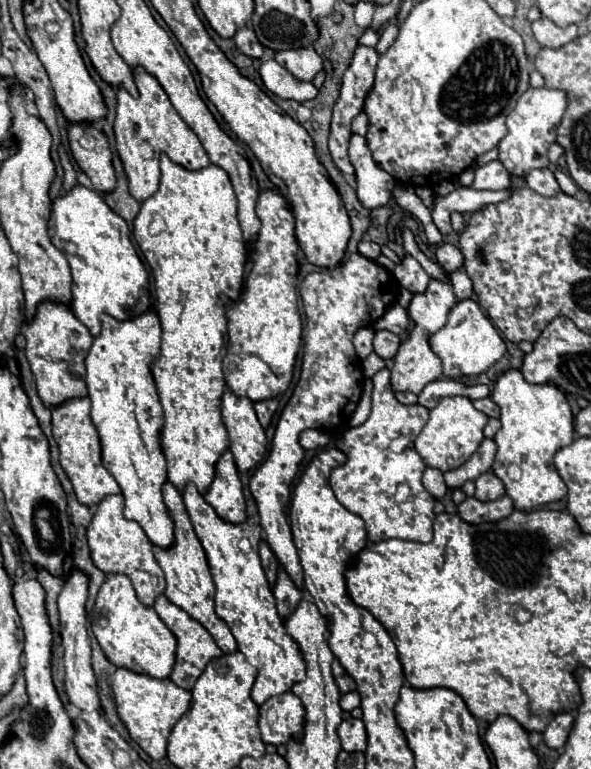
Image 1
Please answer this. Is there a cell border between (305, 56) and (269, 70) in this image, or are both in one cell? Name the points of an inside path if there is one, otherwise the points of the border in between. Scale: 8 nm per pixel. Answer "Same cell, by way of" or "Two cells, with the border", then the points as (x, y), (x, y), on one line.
Two cells, with the border (274, 59), (282, 67), (284, 67), (284, 69), (290, 71), (290, 73), (292, 73), (294, 77), (297, 77), (302, 81), (312, 82)

